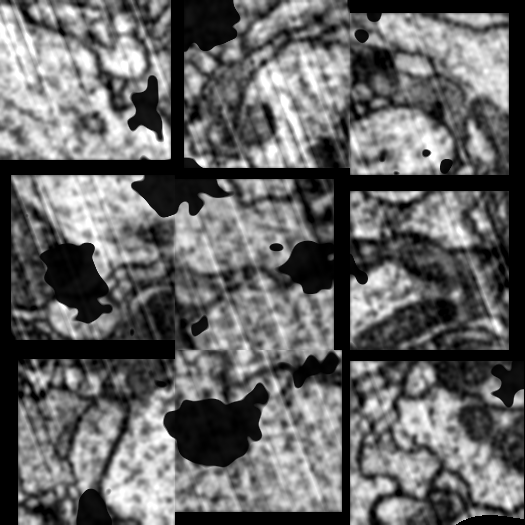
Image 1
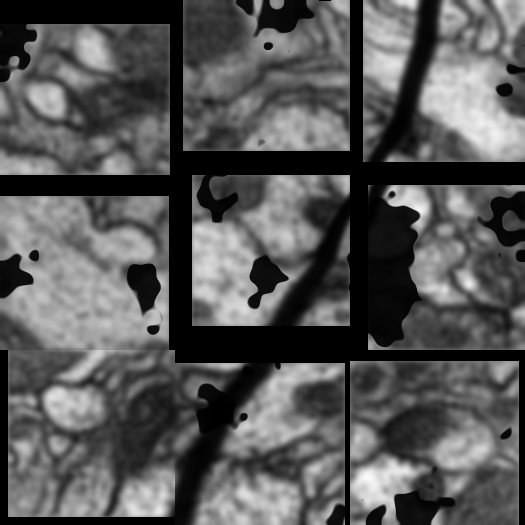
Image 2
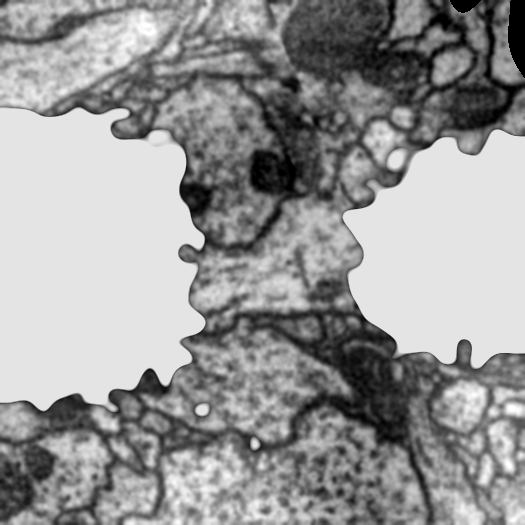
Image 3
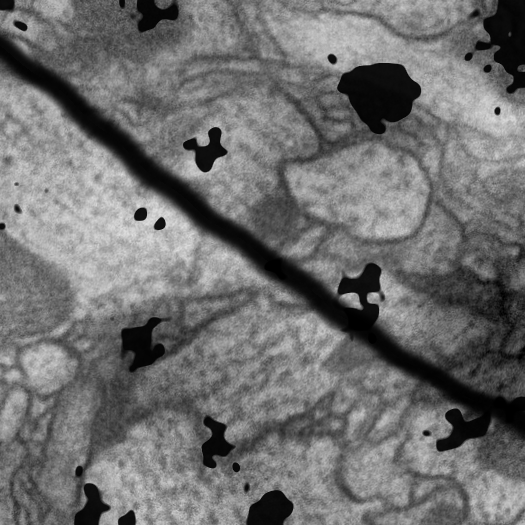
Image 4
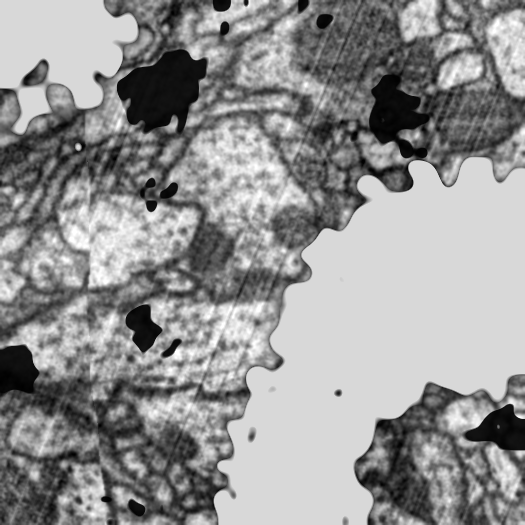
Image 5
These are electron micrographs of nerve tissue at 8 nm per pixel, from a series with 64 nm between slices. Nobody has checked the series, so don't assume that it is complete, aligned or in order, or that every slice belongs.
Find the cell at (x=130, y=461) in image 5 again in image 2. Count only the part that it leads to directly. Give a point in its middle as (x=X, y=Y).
(x=362, y=442)

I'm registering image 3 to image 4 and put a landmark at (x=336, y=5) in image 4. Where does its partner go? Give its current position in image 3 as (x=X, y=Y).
(x=128, y=0)

